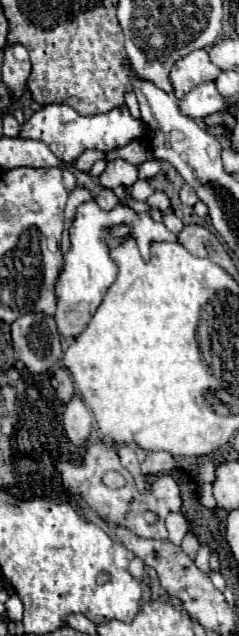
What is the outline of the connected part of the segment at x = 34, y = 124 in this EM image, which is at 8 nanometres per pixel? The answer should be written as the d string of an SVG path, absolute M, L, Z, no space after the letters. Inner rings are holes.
M48 104L42 106L38 112L32 114L32 118L22 126L22 138L42 140L56 158L64 162L76 160L84 150L102 150L110 152L114 148L126 146L130 140L148 140L148 128L142 120L132 118L126 104L112 108L106 114L98 116L80 116L72 108L64 104Z

